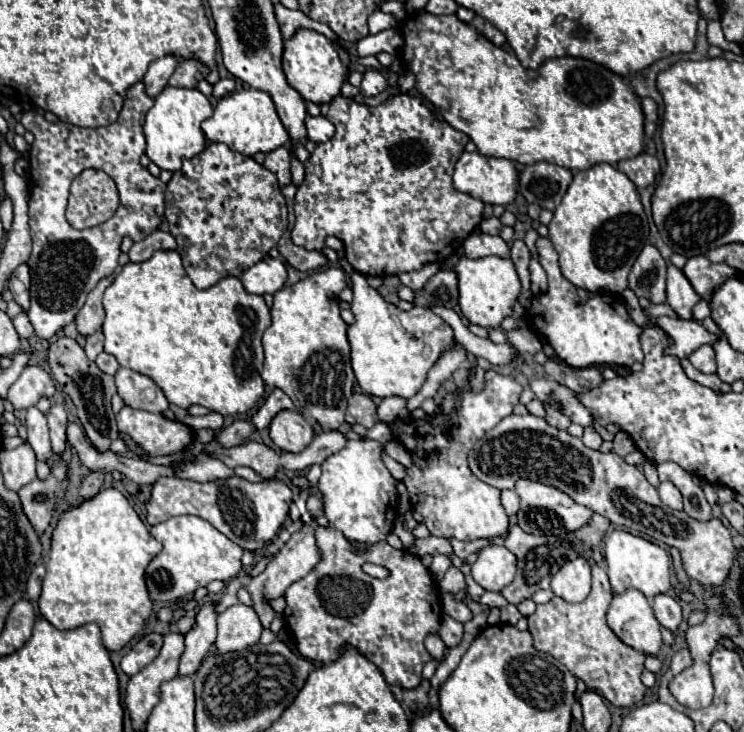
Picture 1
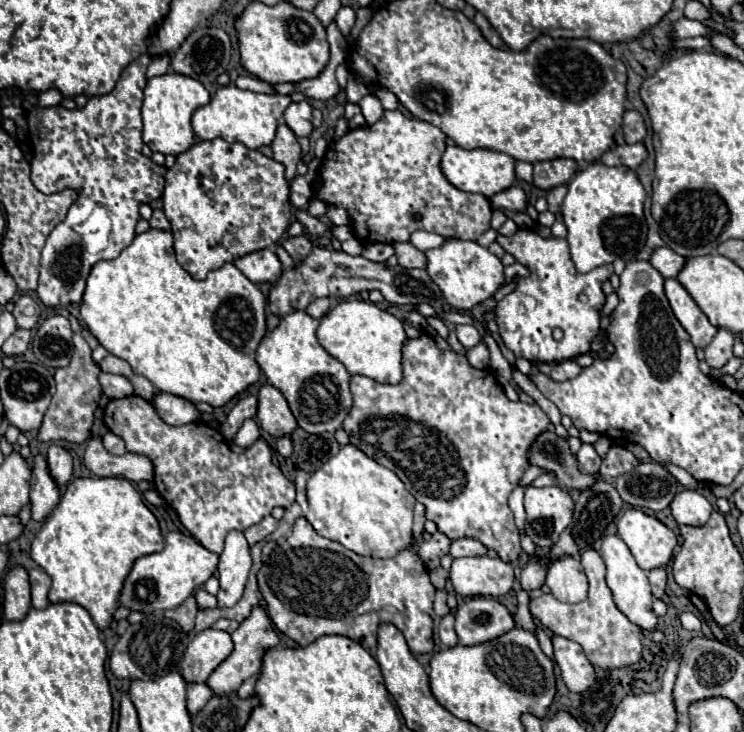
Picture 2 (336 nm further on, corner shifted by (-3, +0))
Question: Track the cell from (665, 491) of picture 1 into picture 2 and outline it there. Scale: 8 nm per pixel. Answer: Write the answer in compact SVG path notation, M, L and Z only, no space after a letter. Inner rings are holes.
M684 490L676 494L670 508L676 522L686 526L704 526L712 514L710 502L696 490Z

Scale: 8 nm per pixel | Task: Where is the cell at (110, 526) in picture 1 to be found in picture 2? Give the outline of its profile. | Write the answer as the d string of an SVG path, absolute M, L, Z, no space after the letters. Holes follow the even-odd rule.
M76 478L68 484L58 506L50 518L42 524L32 542L32 560L44 568L52 578L50 602L76 602L88 610L94 624L104 630L112 622L112 614L118 608L118 596L122 584L132 570L136 558L158 552L164 548L164 538L156 516L148 510L142 494L126 478Z

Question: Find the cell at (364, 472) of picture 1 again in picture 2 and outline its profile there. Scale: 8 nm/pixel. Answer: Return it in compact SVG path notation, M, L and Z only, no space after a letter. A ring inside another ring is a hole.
M346 444L334 458L310 476L306 488L308 506L312 510L312 526L320 536L336 540L360 556L384 560L414 546L414 496L392 470L380 466L356 446Z

